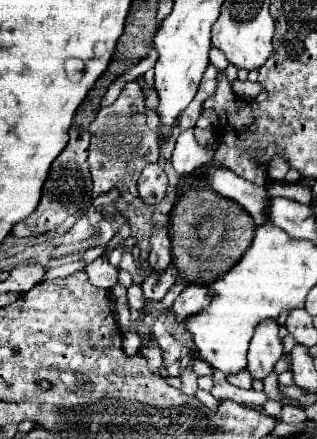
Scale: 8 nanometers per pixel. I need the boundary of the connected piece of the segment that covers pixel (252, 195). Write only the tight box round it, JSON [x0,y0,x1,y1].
[201,163,269,225]

